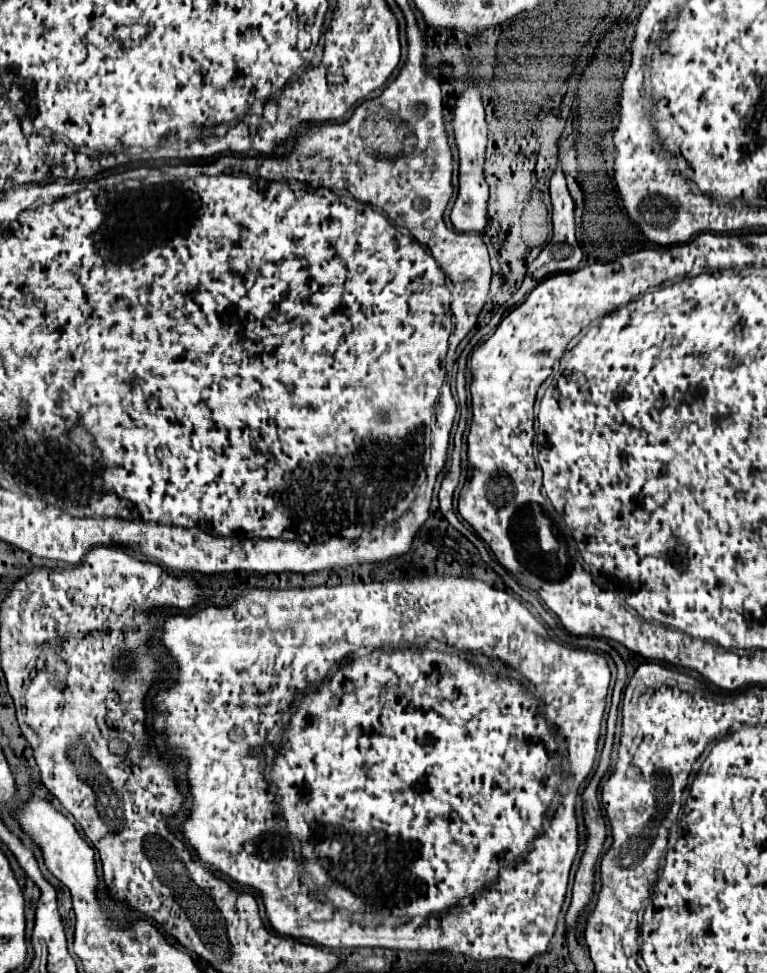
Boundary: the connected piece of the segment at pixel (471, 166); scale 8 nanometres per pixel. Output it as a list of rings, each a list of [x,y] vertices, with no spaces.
[[[470,85],[460,97],[456,99],[454,111],[452,111],[452,129],[454,129],[454,139],[458,147],[458,159],[460,159],[460,189],[458,197],[452,209],[452,223],[456,231],[476,231],[480,233],[486,227],[486,201],[488,201],[488,185],[484,181],[482,165],[484,165],[484,149],[486,149],[486,121],[484,121],[484,105],[482,105],[482,95],[478,85]]]

